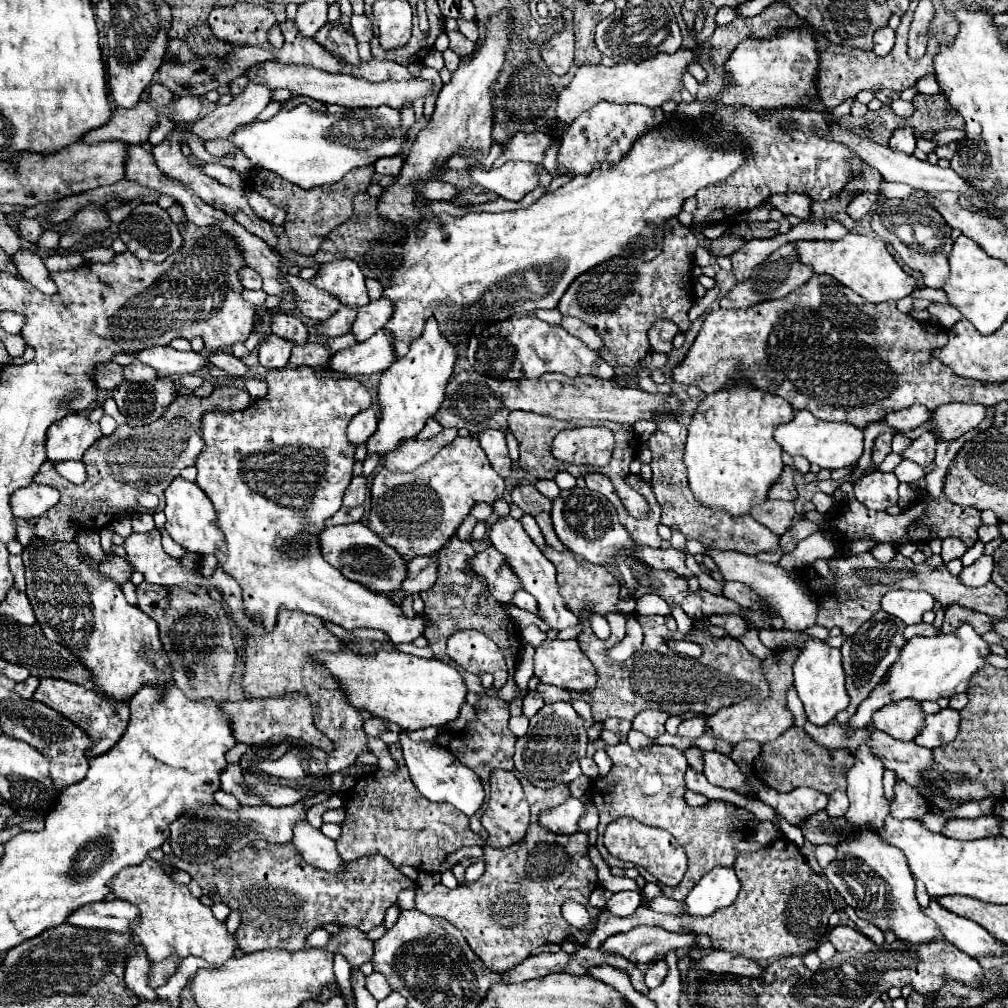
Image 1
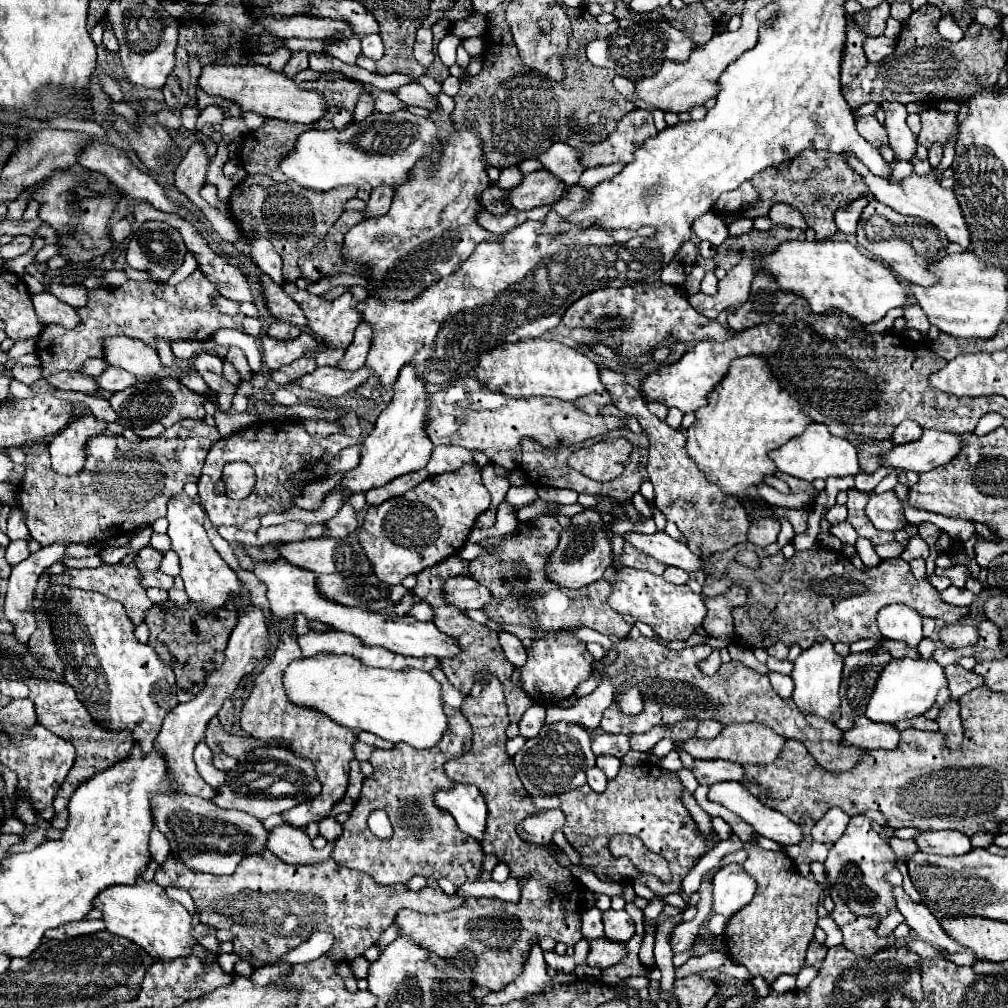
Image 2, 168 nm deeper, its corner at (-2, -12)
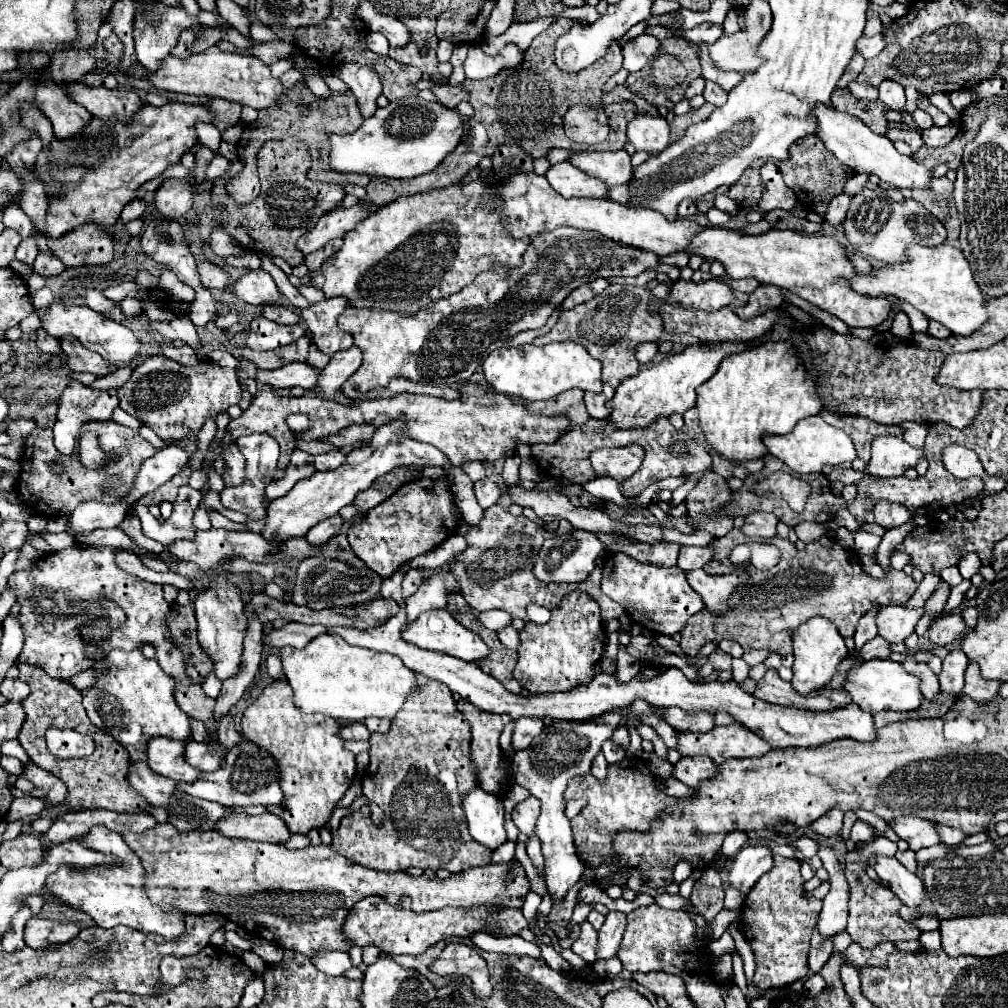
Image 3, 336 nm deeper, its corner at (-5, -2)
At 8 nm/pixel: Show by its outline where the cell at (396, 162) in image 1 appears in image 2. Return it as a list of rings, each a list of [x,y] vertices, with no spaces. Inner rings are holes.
[[[379,185],[379,189],[371,191],[371,197],[367,201],[367,209],[363,211],[363,219],[375,219],[389,211],[393,201],[393,189],[389,185]]]

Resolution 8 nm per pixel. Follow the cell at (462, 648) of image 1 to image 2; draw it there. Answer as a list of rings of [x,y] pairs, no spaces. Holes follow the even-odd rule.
[[[487,675],[487,681],[489,683],[479,697],[465,697],[461,705],[463,715],[473,727],[473,747],[465,755],[451,759],[445,765],[445,773],[457,783],[475,785],[484,796],[489,810],[485,833],[490,836],[487,841],[489,851],[485,853],[493,853],[499,861],[505,861],[511,875],[521,881],[521,903],[471,897],[459,909],[439,915],[423,915],[411,909],[401,909],[395,915],[395,925],[399,927],[399,935],[411,937],[415,945],[439,957],[455,957],[461,949],[475,953],[477,985],[499,991],[521,975],[523,955],[531,949],[533,937],[551,937],[565,945],[575,945],[579,939],[583,939],[579,917],[579,897],[583,889],[579,881],[567,869],[563,869],[545,847],[525,843],[515,833],[515,823],[529,817],[537,809],[531,805],[531,797],[527,797],[527,791],[519,785],[519,781],[509,775],[515,771],[515,767],[513,759],[505,751],[505,729],[509,725],[509,717],[503,701],[503,689],[499,689],[499,681],[495,681],[495,677]]]

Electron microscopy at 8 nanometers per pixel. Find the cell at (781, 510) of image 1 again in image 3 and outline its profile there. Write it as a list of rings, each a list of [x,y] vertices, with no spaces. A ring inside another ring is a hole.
[[[754,513],[746,517],[746,523],[742,527],[742,533],[748,537],[760,537],[760,539],[770,539],[776,535],[776,525],[778,517],[776,515],[766,515],[766,513]]]

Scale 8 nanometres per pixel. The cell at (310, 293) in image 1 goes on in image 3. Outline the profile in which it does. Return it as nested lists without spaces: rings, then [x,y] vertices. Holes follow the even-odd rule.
[[[250,269],[242,279],[238,279],[234,283],[234,293],[240,301],[250,305],[278,305],[282,301],[282,293],[274,279],[262,269]]]

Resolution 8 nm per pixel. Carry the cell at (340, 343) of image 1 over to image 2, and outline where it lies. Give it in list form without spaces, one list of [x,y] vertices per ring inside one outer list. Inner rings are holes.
[[[319,349],[315,353],[315,363],[317,363],[317,367],[323,367],[323,365],[335,367],[339,363],[339,359],[343,357],[343,353],[345,351],[341,351],[341,349]]]

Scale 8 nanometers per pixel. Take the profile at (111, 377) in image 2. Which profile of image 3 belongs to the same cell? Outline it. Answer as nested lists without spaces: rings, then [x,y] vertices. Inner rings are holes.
[[[72,335],[62,339],[62,349],[68,355],[66,365],[74,371],[74,373],[90,373],[94,377],[106,377],[110,375],[110,363],[106,363],[106,359],[102,359],[98,353],[88,351],[82,347],[82,343],[78,343],[78,339],[74,339]]]

